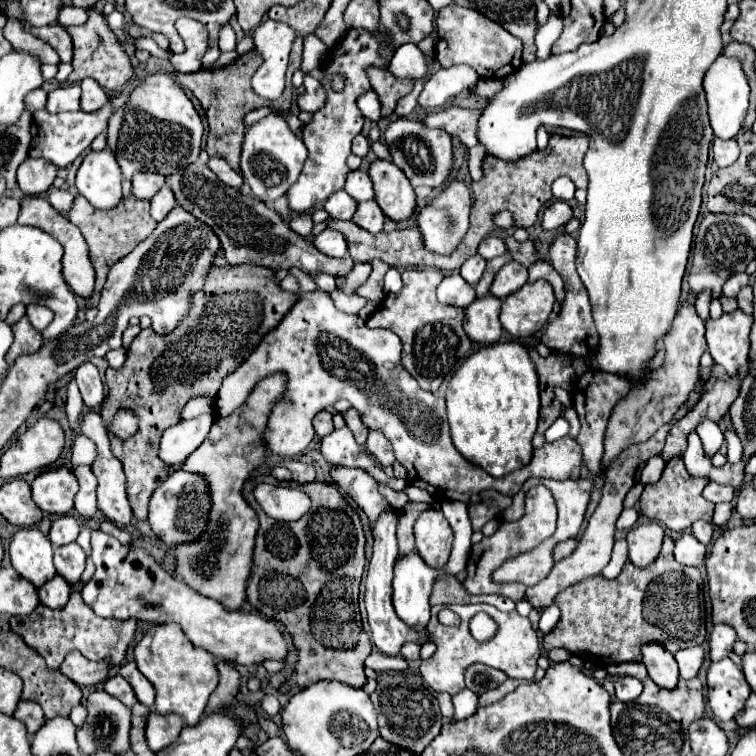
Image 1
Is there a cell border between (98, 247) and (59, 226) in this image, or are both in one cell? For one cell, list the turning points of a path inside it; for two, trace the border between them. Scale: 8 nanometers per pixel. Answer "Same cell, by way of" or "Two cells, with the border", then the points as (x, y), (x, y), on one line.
Two cells, with the border (65, 214), (79, 228), (83, 238), (85, 238), (85, 242), (87, 242), (89, 258), (96, 274), (92, 296)

